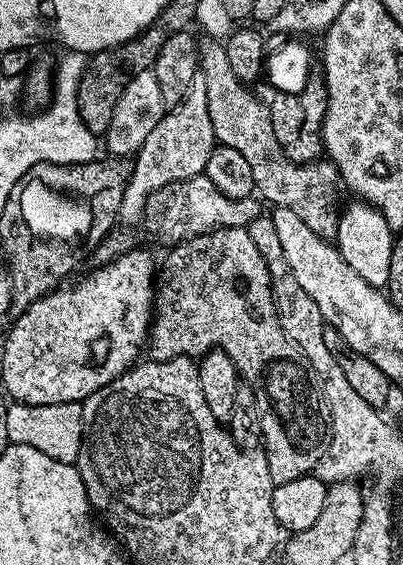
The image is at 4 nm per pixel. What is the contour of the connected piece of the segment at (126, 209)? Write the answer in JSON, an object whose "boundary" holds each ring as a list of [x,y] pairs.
{"boundary":[[[198,70],[183,100],[166,112],[159,125],[147,135],[143,147],[135,154],[129,183],[124,191],[123,203],[120,205],[120,220],[139,221],[149,197],[155,191],[178,184],[180,181],[187,181],[205,172],[207,161],[216,144],[214,127],[211,125],[210,112],[207,108],[206,80]]]}

